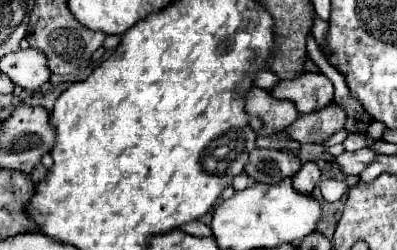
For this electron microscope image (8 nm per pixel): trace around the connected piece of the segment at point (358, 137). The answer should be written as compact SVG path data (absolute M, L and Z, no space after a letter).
M348 134L348 138L342 142L344 150L360 150L360 148L364 148L368 144L372 144L372 140L368 136L364 136L364 134Z

